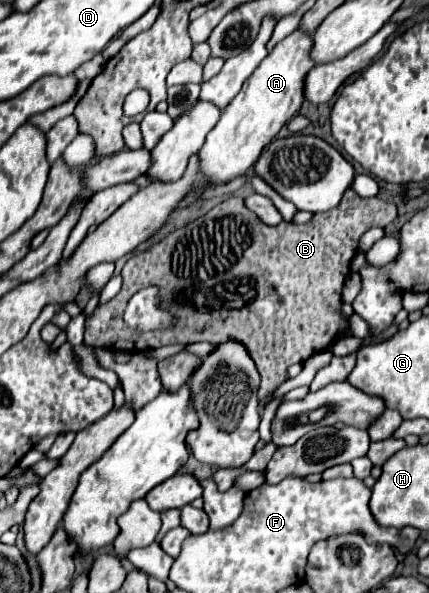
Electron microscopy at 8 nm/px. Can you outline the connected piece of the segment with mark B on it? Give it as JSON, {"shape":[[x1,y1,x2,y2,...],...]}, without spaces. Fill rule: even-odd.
{"shape":[[346,190,338,208,316,214,310,224,292,224,282,222,278,226,268,226,258,220,258,216,246,208,244,200,232,196,220,204,216,204,208,214,190,222,184,228,174,230,162,242,154,244,150,250,136,254,130,258,122,270,124,282,122,290,104,306,98,306,90,322,86,324,84,344,102,346,108,350,124,350,138,352,146,348,158,348,168,344,192,344,192,342,212,342,220,344,222,340,236,338,250,348,250,356,258,364,258,372,262,376,260,384,260,400,268,398,282,382,288,380,288,368,296,362,308,360,312,354,322,352,322,348,330,348,340,332,348,326,348,320,342,314,342,288,344,280,350,272,350,260,358,250,360,236,374,226,388,226,396,220,396,206,390,202,382,202,380,198,362,198,354,190],[158,284,162,292,162,300,166,300,166,308,170,308,176,316,192,316,184,318,176,328,168,332,136,332,126,328,122,320,122,308,126,308,130,296,146,286]]}

